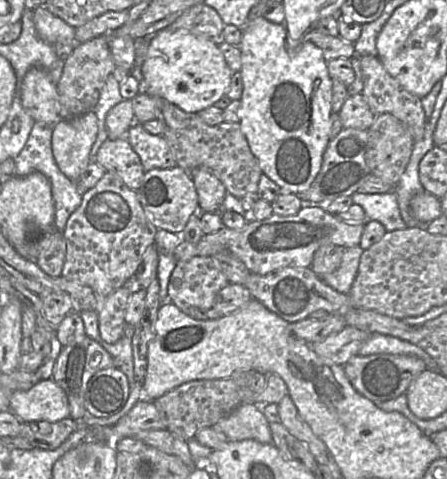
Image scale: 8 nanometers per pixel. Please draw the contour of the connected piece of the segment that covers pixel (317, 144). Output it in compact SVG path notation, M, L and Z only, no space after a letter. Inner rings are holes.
M260 16L242 29L242 39L237 47L241 53L243 92L239 107L240 128L252 153L267 177L284 193L300 194L306 191L322 165L323 154L330 142L332 112L332 79L319 47L310 41L303 44L289 40L283 24L276 24Z

